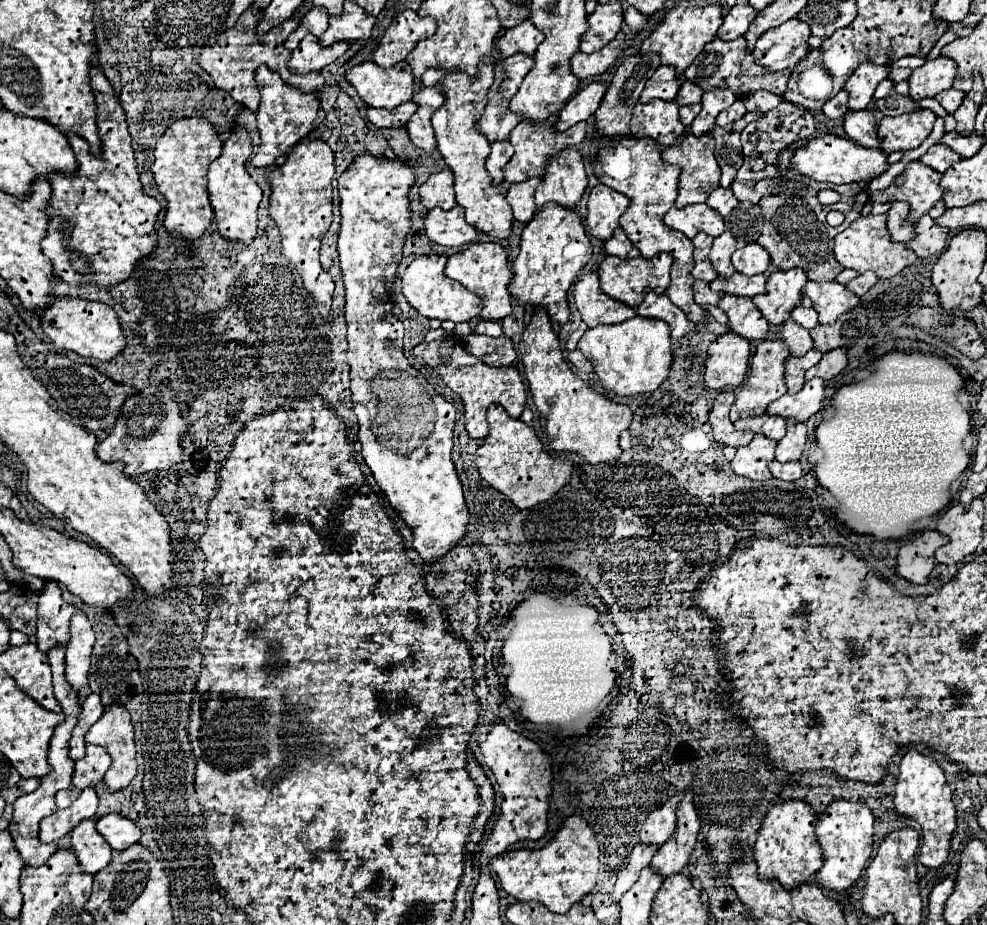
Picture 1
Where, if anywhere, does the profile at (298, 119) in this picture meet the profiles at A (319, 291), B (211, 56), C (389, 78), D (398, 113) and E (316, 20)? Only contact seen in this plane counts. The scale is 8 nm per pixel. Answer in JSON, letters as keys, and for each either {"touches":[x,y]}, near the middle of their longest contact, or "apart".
{"A":{"touches":[296,143]},"B":{"touches":[281,79]},"C":"apart","D":"apart","E":"apart"}

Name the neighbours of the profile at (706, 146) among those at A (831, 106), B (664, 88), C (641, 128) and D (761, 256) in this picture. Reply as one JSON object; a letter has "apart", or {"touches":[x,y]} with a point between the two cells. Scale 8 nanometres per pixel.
{"A":"apart","B":"apart","C":{"touches":[673,145]},"D":"apart"}

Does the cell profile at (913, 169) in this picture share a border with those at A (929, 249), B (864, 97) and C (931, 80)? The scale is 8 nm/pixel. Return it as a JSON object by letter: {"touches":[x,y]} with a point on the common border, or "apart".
{"A":{"touches":[921,217]},"B":"apart","C":"apart"}

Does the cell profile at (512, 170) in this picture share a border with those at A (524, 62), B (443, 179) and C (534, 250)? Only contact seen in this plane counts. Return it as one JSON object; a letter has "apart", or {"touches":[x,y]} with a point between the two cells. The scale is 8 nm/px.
{"A":{"touches":[513,128]},"B":"apart","C":"apart"}

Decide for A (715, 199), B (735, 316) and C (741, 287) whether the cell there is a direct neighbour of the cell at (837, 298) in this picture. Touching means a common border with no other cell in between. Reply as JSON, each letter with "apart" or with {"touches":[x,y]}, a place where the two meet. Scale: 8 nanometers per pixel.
{"A":"apart","B":"apart","C":"apart"}

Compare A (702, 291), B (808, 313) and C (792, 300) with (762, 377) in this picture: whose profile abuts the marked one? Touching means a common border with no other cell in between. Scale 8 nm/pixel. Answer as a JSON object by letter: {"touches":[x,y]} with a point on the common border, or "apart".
{"A":"apart","B":"apart","C":"apart"}

